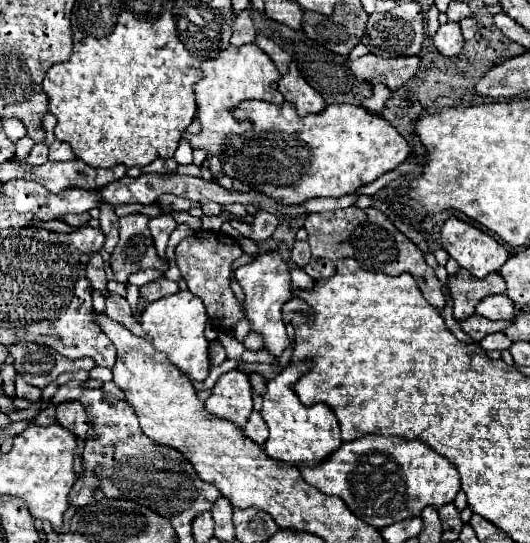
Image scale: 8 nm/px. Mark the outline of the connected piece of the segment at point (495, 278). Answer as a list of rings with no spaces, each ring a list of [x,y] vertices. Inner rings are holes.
[[[458,268],[456,274],[448,276],[448,288],[454,298],[454,318],[456,320],[472,316],[476,312],[478,302],[484,296],[506,292],[506,284],[498,272],[492,272],[480,280],[480,278],[468,276],[464,268]]]

